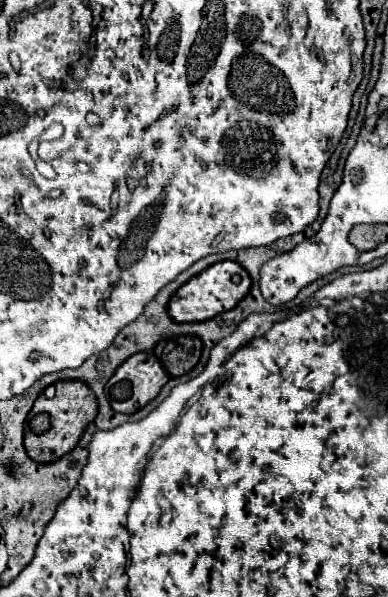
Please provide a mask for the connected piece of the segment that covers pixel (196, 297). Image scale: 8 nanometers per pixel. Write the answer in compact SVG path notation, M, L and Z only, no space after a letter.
M222 260L222 262L216 262L216 264L208 266L206 270L202 270L194 278L190 278L184 286L180 286L178 292L170 298L168 312L170 312L170 316L176 322L202 322L202 320L210 320L216 314L232 310L248 294L250 288L252 288L250 274L244 272L238 262Z

